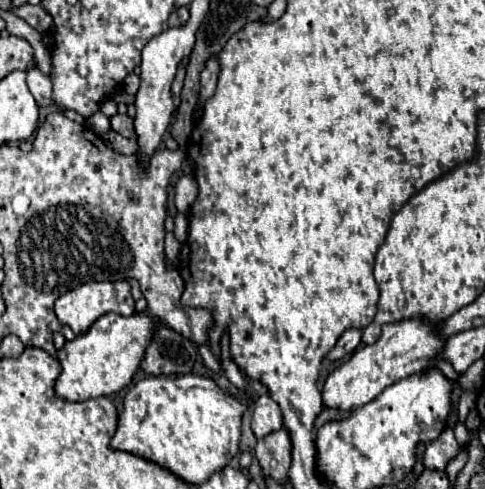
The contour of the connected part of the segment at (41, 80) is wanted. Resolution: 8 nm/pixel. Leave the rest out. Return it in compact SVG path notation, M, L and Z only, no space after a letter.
M30 67L26 71L26 81L28 81L28 89L34 95L36 103L40 107L48 107L52 103L52 79L44 75L40 69Z

